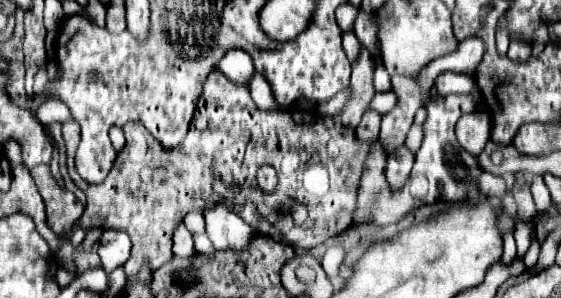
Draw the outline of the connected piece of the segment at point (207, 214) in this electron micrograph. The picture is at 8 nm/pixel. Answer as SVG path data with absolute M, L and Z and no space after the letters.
M210 206L204 210L204 220L206 236L216 250L244 250L252 240L254 230L226 206Z

